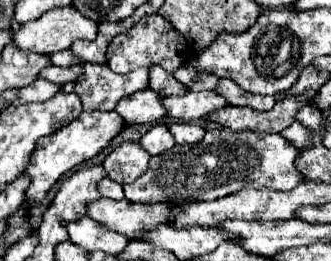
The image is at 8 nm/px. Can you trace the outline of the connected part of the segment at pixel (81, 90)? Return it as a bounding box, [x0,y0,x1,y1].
[74,63,148,111]

